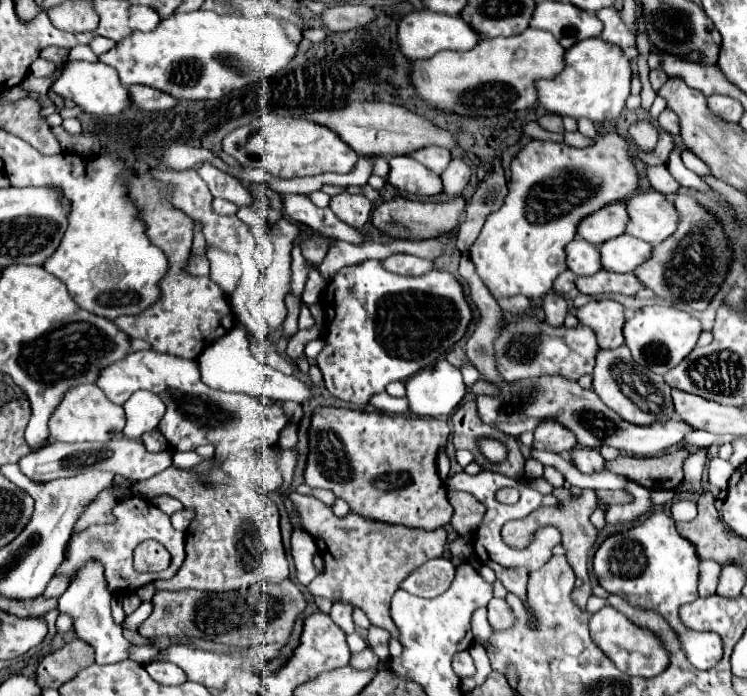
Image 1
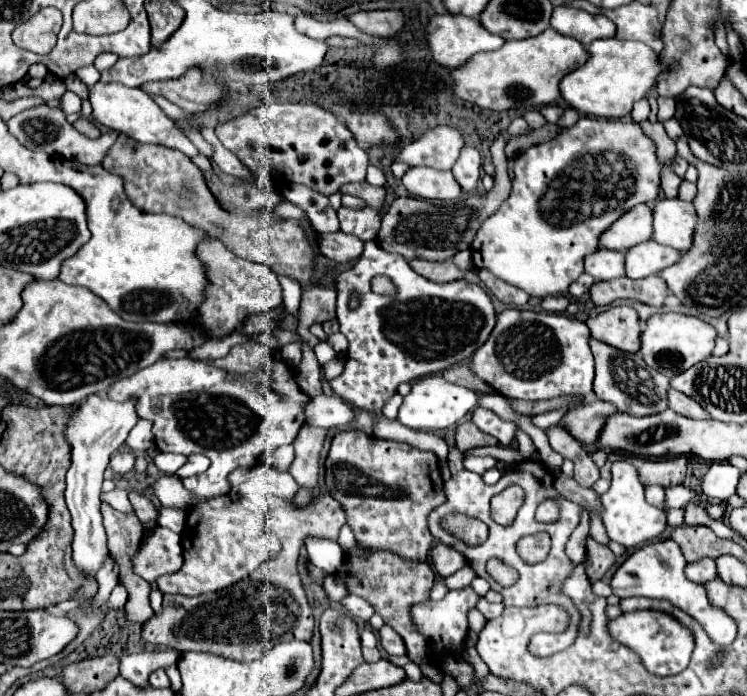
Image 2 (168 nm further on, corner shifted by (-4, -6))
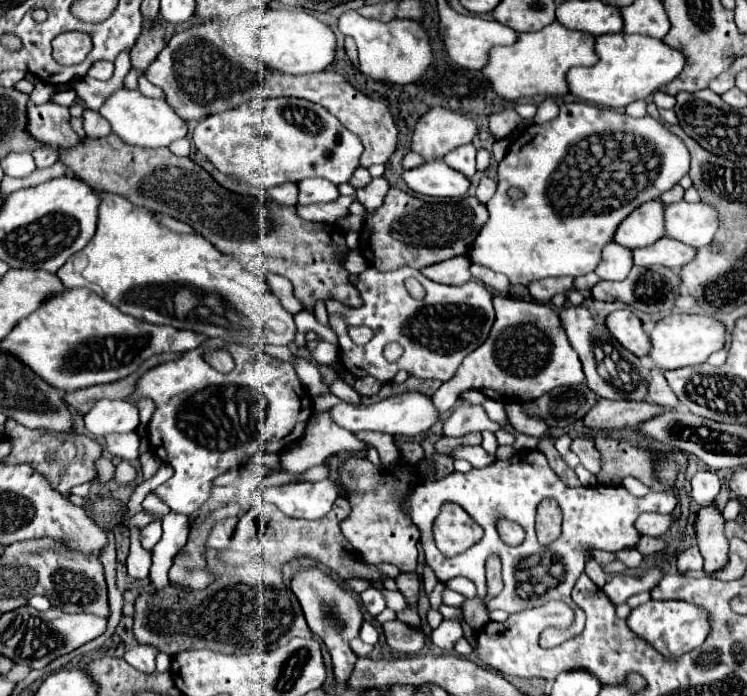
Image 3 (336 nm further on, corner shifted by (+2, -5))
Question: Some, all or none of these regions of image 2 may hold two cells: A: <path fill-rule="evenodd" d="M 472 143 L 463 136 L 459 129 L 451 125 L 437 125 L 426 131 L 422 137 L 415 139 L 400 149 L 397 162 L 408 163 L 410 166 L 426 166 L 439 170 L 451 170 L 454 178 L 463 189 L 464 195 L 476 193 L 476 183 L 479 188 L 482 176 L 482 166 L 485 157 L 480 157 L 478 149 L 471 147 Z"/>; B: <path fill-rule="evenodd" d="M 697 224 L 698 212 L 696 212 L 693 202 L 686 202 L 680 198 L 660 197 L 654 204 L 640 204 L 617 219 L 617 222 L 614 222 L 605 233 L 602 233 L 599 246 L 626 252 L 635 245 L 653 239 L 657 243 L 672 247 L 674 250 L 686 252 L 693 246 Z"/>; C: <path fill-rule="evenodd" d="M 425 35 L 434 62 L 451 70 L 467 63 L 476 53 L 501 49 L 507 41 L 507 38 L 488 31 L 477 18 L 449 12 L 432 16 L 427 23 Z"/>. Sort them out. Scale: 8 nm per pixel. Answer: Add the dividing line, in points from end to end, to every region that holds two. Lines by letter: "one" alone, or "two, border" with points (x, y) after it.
A: two, border (469, 142), (459, 152), (451, 169)
B: two, border (651, 205), (652, 222), (653, 238)
C: one

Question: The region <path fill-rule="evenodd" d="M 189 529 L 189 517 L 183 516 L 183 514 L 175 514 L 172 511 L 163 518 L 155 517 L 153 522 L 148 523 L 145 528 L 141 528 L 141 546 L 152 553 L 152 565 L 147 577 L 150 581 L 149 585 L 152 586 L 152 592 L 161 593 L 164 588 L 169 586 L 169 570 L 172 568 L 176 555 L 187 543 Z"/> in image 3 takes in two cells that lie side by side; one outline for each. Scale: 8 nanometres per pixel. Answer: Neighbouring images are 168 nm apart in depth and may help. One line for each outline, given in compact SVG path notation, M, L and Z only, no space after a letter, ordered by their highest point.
M169 512L163 516L163 533L160 541L152 548L152 565L148 573L149 585L152 586L152 592L161 593L164 588L169 586L169 570L172 568L173 561L175 561L176 555L183 549L185 543L187 543L189 536L189 517L183 516L183 514L175 514Z
M157 516L153 519L153 522L148 523L145 528L141 528L141 546L144 546L145 549L152 551L152 548L160 541L162 536L162 525L163 518Z

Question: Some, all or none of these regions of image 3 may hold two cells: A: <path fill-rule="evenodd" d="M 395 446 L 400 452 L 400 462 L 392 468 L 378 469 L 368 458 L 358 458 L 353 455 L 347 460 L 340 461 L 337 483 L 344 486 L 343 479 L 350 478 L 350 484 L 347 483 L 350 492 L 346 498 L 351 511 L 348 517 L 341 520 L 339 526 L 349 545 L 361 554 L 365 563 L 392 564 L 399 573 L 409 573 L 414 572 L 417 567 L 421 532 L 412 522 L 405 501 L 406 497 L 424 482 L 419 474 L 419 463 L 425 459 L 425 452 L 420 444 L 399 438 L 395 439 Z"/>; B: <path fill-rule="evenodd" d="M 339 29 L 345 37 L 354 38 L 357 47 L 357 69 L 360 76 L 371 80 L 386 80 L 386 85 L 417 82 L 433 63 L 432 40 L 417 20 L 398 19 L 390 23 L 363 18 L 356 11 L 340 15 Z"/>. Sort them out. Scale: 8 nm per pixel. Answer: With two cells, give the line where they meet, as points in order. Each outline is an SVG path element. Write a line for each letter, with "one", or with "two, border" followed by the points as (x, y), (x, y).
A: one
B: one

